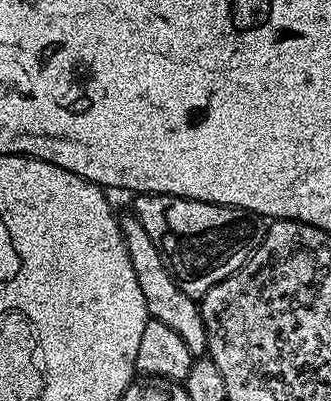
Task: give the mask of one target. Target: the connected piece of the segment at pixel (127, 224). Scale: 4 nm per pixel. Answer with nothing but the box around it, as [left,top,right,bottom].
[121,216,208,356]

